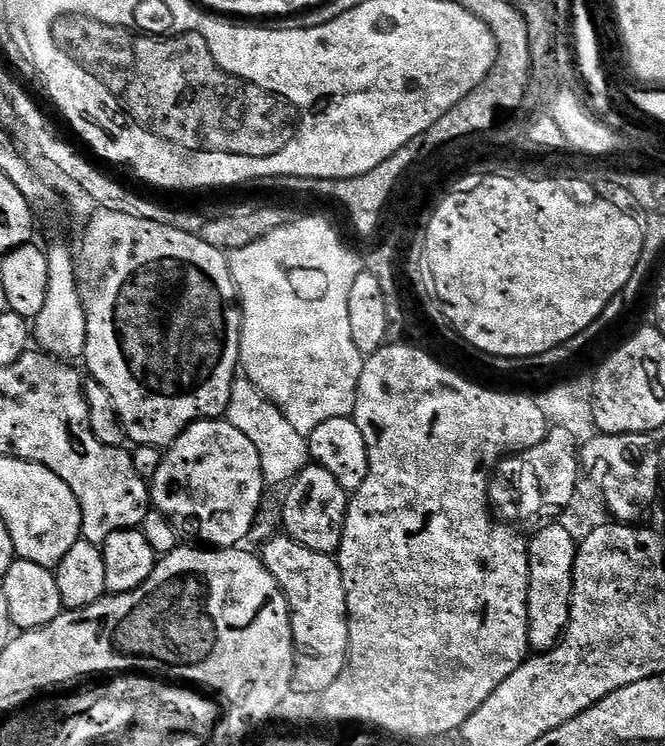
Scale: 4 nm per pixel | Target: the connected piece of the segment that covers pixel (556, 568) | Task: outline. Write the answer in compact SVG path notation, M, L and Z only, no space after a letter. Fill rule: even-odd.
M560 522L546 525L536 537L528 540L528 646L533 653L552 651L568 629L577 543L570 530L566 530Z

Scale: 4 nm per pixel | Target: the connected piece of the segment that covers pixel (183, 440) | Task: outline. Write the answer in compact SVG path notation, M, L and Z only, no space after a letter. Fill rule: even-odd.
M217 418L215 420L195 420L193 422L193 424L190 425L190 427L187 428L187 430L182 435L180 435L179 438L177 438L177 440L174 443L168 445L166 451L163 453L163 456L161 458L161 465L158 466L157 473L154 474L154 476L150 480L150 502L151 502L151 505L153 506L153 509L155 511L160 512L161 514L163 514L164 517L166 517L166 519L170 522L170 524L172 526L174 526L174 528L177 532L177 535L179 537L182 537L183 539L184 539L184 537L190 538L192 540L189 540L189 541L199 542L199 543L202 543L203 545L206 545L206 546L212 547L212 548L237 547L238 545L241 545L247 539L247 536L248 536L249 530L250 530L250 526L253 525L254 516L257 513L258 506L261 504L261 498L265 494L266 494L266 485L264 482L264 475L262 474L262 462L258 462L258 450L254 446L254 442L250 442L250 438L246 438L246 434L242 434L242 430L237 430L237 428L235 428L234 426L230 426L230 422L228 421L227 418Z

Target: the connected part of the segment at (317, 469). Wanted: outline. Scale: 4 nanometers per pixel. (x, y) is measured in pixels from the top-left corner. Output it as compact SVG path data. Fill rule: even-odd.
M309 463L308 467L302 469L295 480L287 485L285 492L288 493L282 496L282 507L283 531L286 535L294 542L306 546L306 550L335 557L340 550L350 499L350 494L342 490L342 486L338 486L338 478L334 478L330 470L322 470L322 466Z

